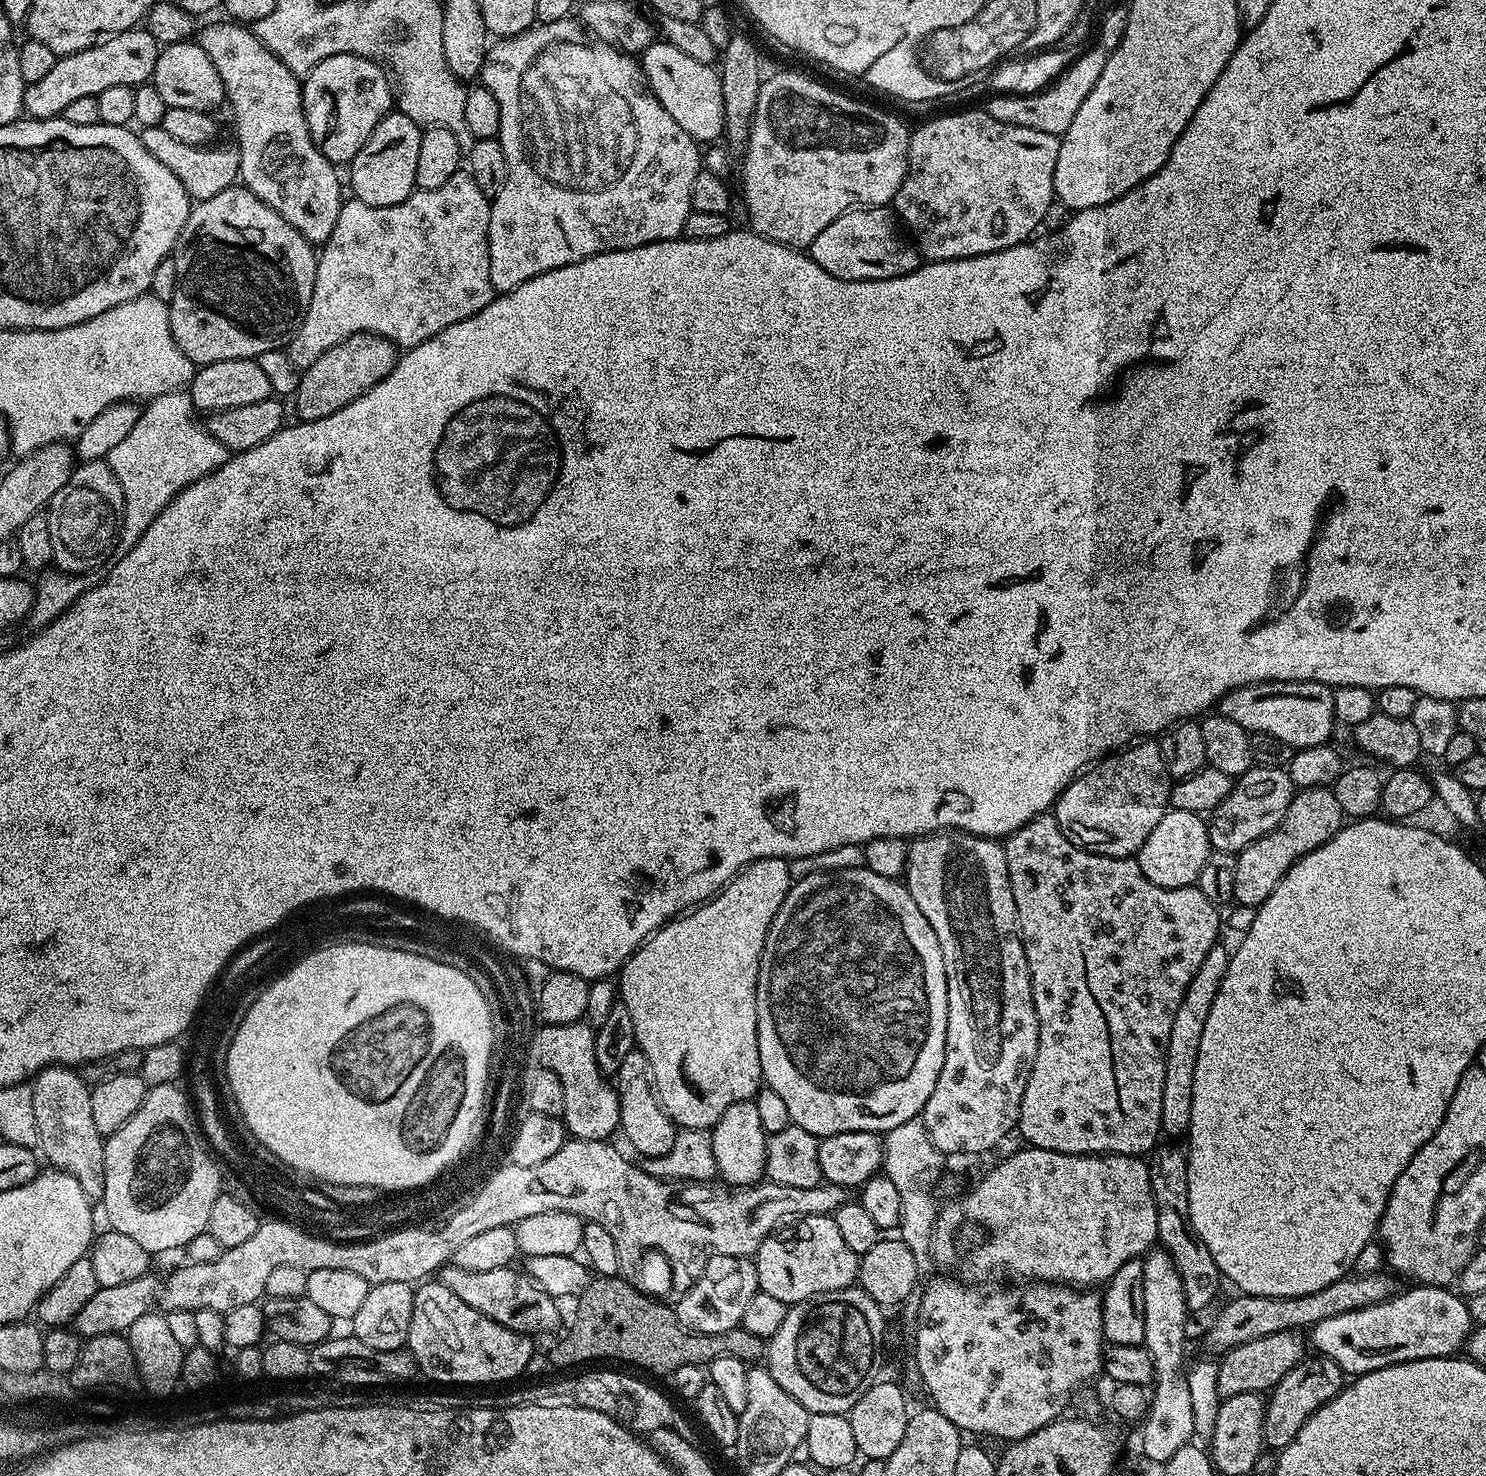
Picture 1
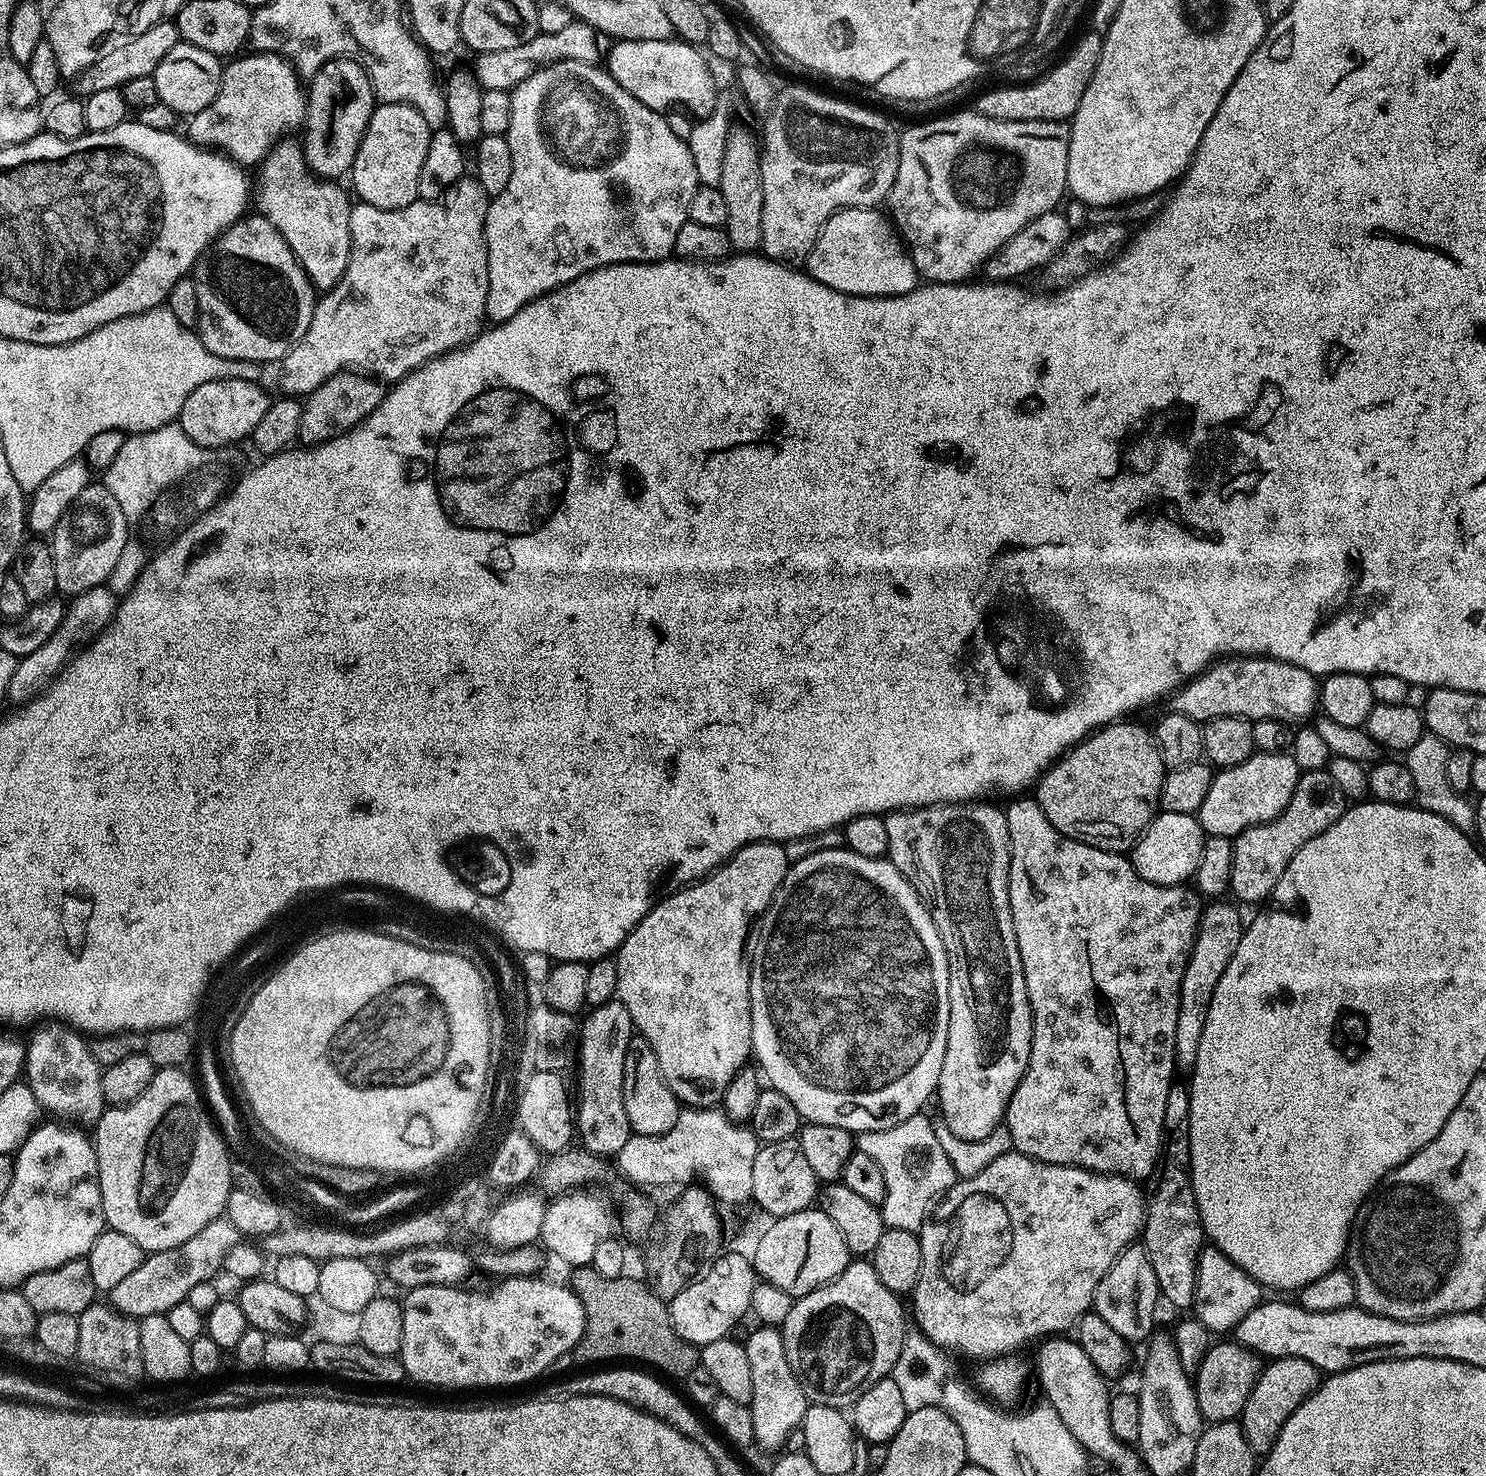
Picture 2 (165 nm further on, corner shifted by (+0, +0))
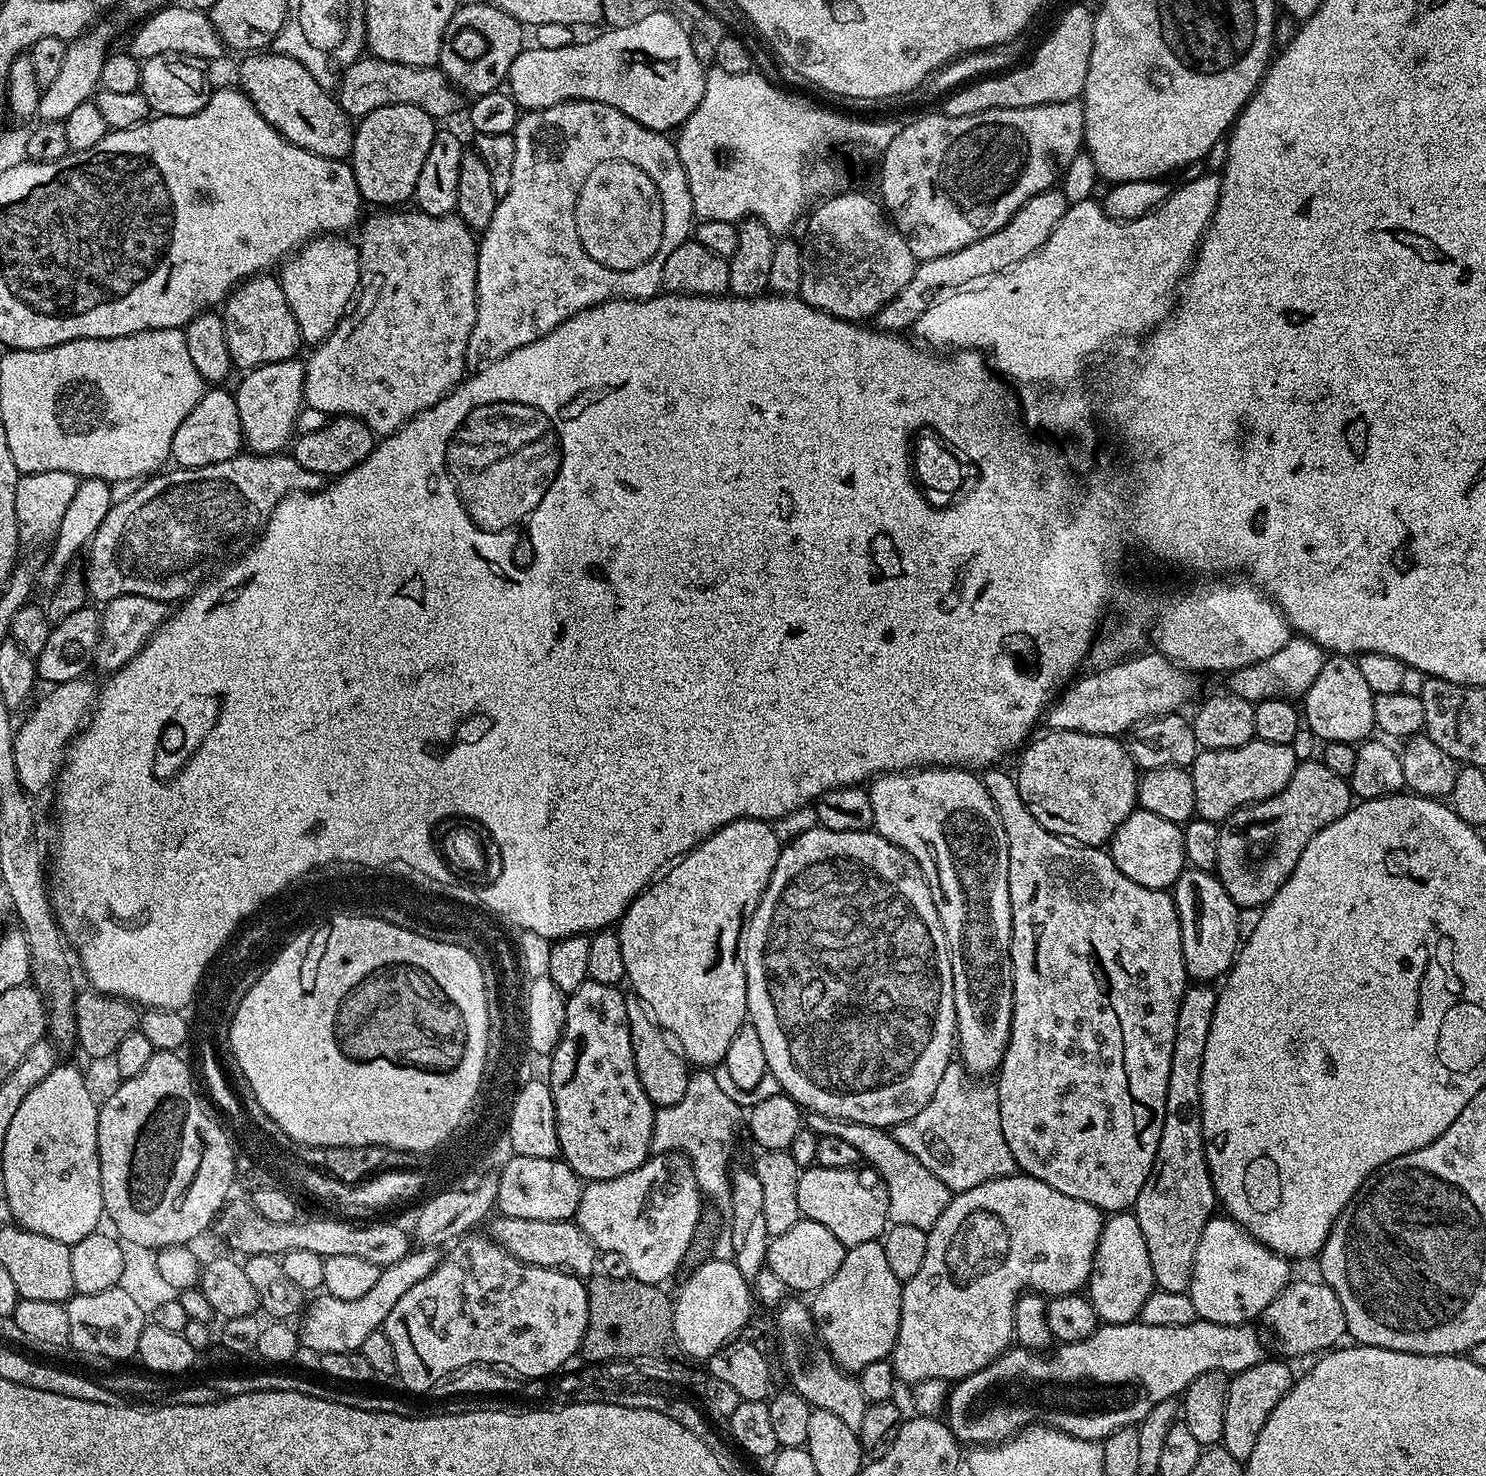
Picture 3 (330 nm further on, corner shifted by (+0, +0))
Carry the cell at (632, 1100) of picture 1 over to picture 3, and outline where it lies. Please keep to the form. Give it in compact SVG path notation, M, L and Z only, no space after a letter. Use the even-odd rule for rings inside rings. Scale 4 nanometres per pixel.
M635 994L625 995L624 1001L630 1026L630 1046L634 1050L634 1066L638 1070L638 1082L642 1082L646 1098L650 1098L650 1102L656 1108L674 1106L674 1102L679 1102L682 1094L686 1094L686 1082L690 1075L689 1061L677 1051L668 1033L652 1019L651 1012Z

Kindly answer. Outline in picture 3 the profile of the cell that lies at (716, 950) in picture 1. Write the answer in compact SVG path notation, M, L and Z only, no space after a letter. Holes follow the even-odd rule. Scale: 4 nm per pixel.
M735 820L730 822L719 828L712 836L706 837L698 847L690 849L685 856L681 856L659 878L653 879L643 892L639 892L632 899L630 906L618 921L618 931L622 942L622 962L626 962L626 980L629 985L632 983L631 991L647 1007L652 1014L652 1019L668 1033L669 1037L678 1045L679 1051L693 1065L719 1065L724 1059L730 1042L734 1039L734 1034L738 1034L738 1030L748 1020L748 991L746 990L746 970L744 969L744 957L742 955L742 937L748 921L752 919L757 906L760 905L762 894L774 874L774 866L778 866L781 847L782 842L774 834L771 823L767 820Z

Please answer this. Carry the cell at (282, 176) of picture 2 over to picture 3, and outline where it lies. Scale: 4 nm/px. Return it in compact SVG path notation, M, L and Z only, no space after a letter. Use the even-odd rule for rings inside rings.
M325 234L297 248L283 261L278 272L280 289L290 302L294 322L298 322L300 339L305 345L315 346L348 315L360 286L360 249L340 234Z

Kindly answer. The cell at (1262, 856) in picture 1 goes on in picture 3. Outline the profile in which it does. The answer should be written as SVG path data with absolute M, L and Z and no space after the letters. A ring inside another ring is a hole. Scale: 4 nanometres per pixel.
M1313 758L1297 763L1290 782L1286 782L1278 794L1231 812L1220 824L1218 862L1214 872L1237 908L1259 908L1268 904L1270 898L1278 894L1286 878L1290 878L1294 866L1298 866L1298 858L1302 858L1306 842L1310 842L1314 834L1326 830L1326 826L1338 822L1338 818L1352 809L1353 803L1349 781L1326 770L1319 759ZM1252 840L1260 844L1267 840L1272 843L1256 868L1252 868Z

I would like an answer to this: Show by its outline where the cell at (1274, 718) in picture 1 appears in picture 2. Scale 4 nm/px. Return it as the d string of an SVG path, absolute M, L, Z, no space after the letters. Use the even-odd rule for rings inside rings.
M1229 656L1217 659L1208 665L1199 676L1191 677L1180 685L1170 696L1171 711L1180 712L1186 718L1197 722L1207 722L1216 716L1240 716L1244 720L1274 718L1285 722L1304 722L1312 711L1318 708L1318 680L1306 670L1290 662L1273 660L1270 656Z

